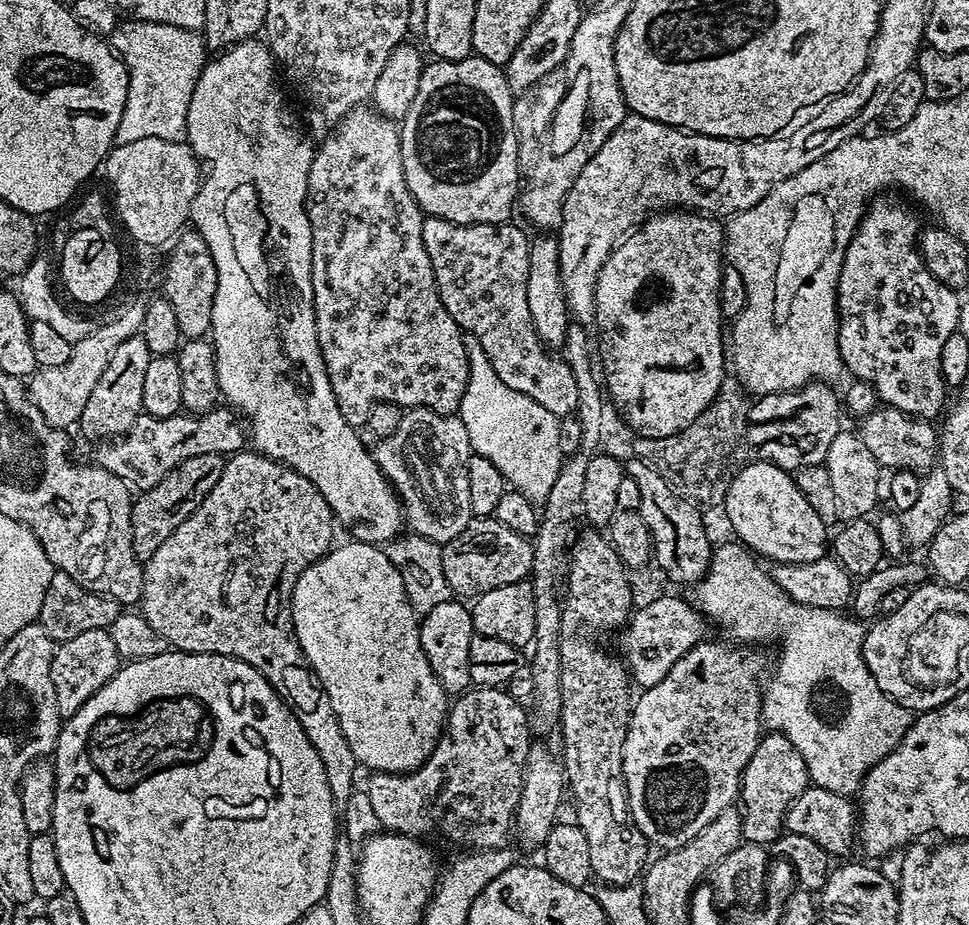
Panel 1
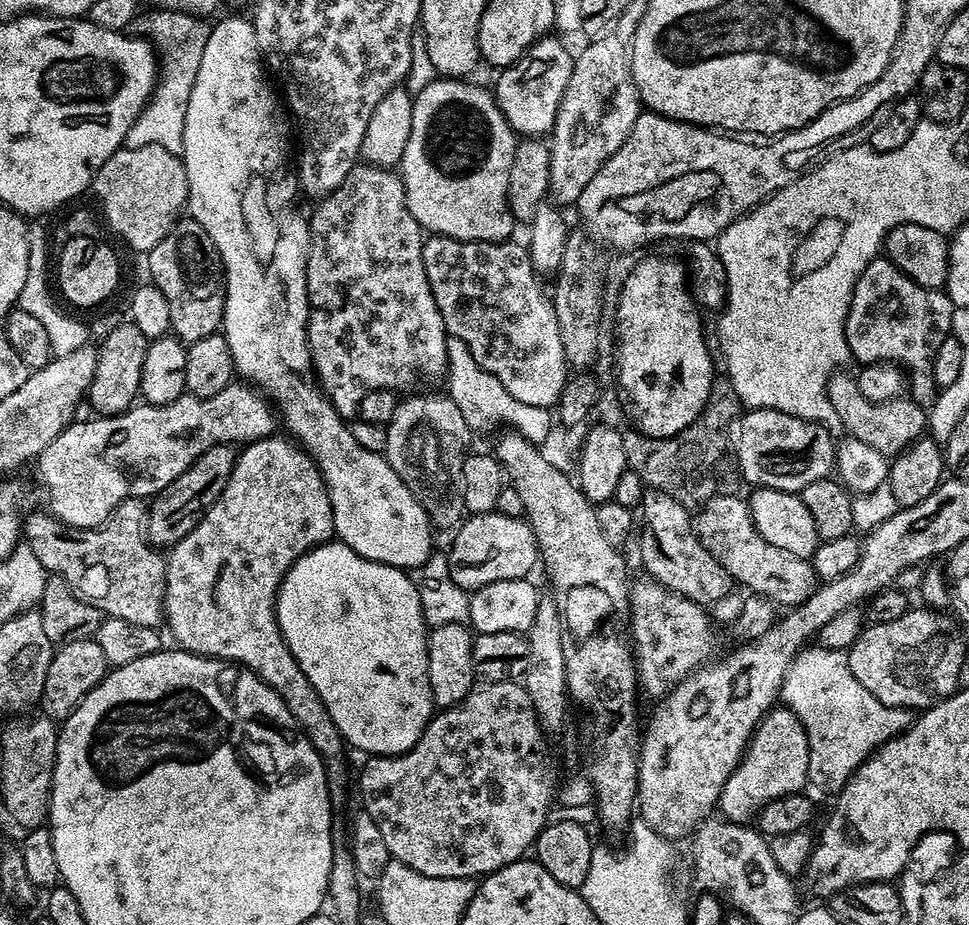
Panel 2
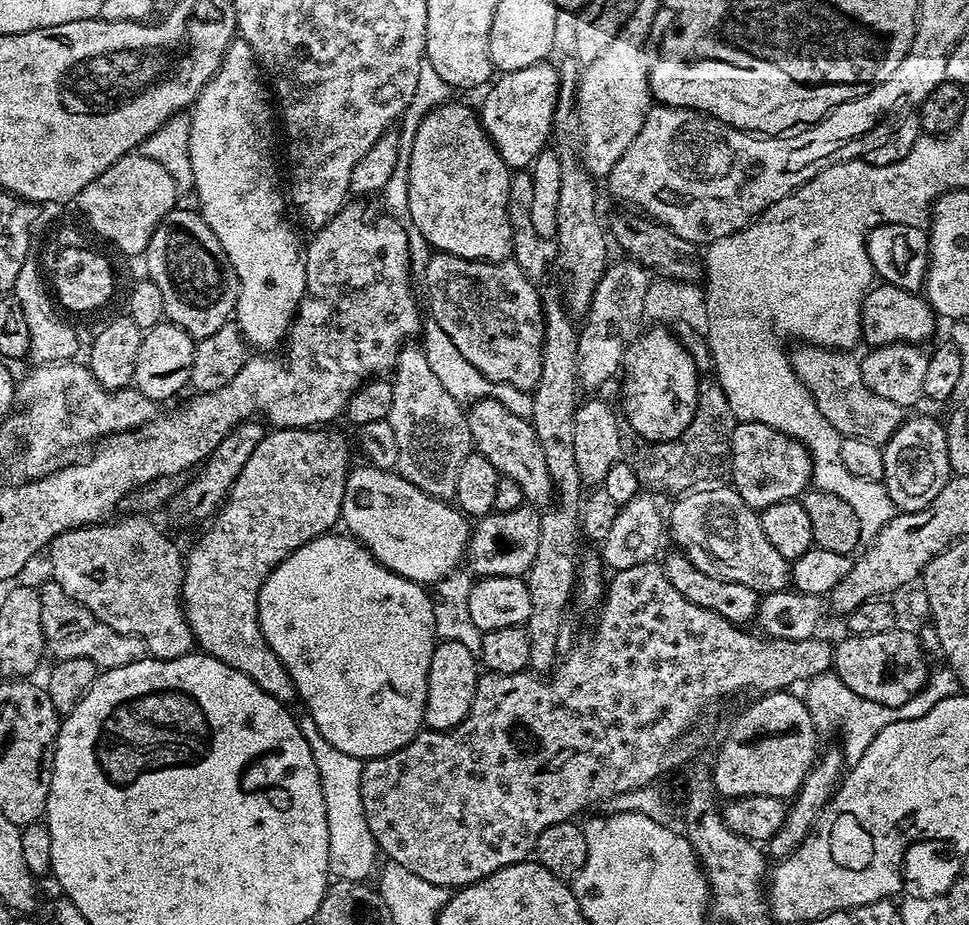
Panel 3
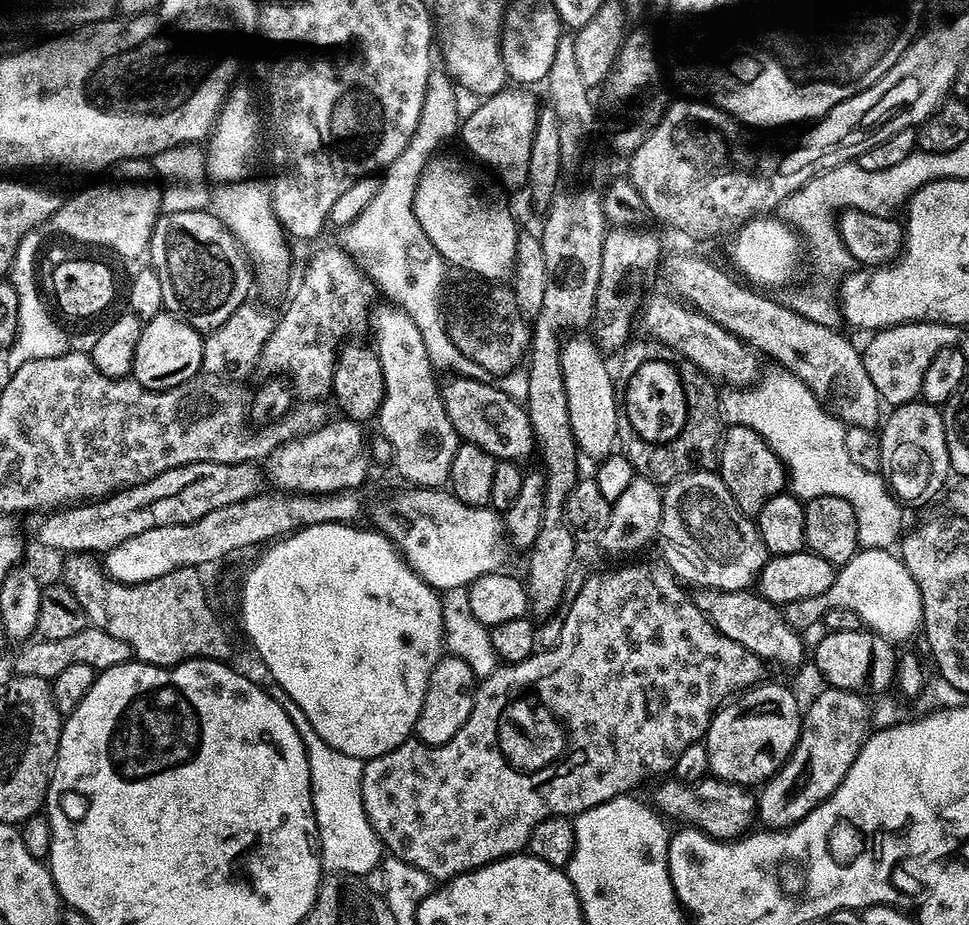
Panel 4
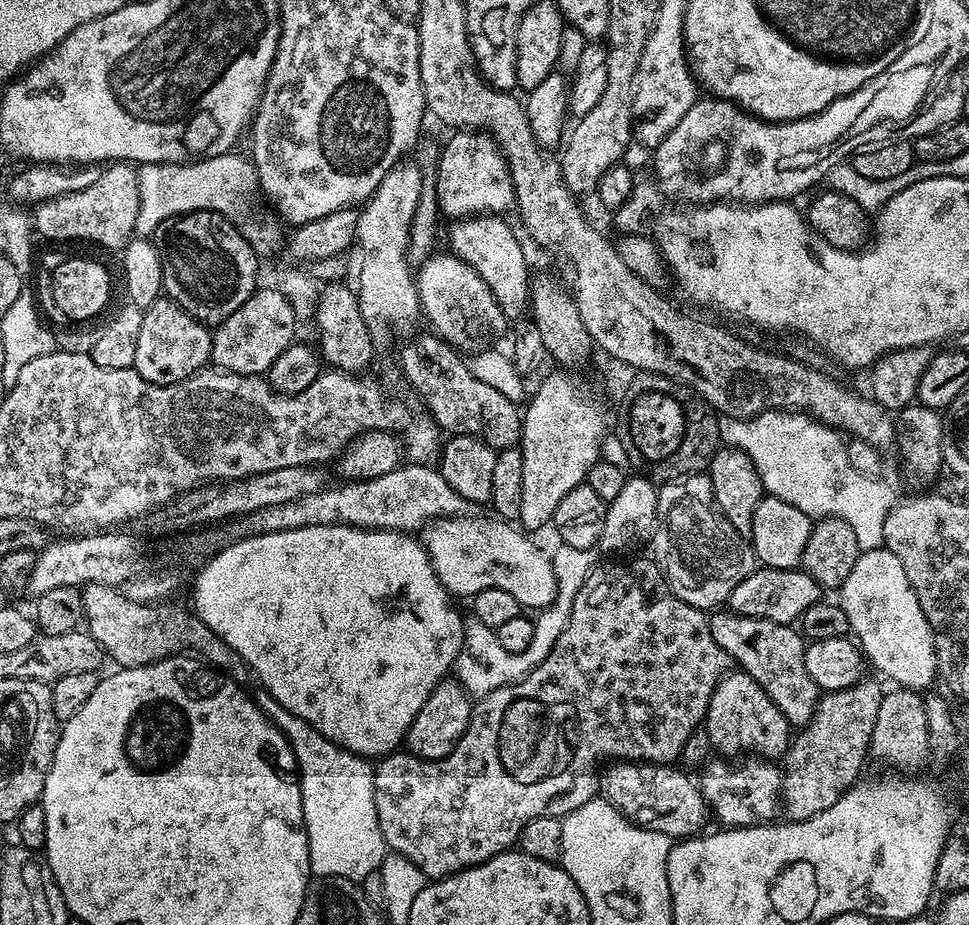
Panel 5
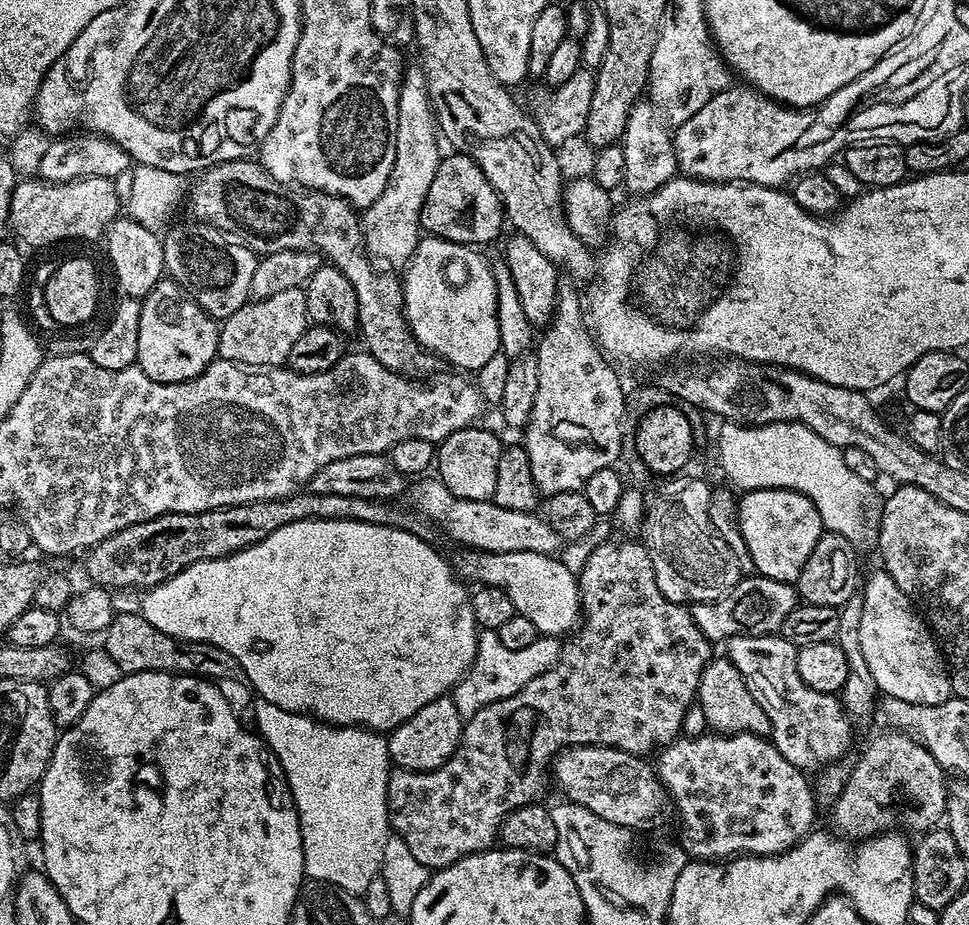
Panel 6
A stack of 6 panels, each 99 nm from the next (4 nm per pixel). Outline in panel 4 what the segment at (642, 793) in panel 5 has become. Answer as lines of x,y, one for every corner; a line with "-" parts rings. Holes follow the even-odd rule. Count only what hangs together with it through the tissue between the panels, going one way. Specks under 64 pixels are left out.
675,778
668,779
660,782
665,784
658,785
652,792
651,803
661,817
669,821
677,820
677,825
680,826
698,828
713,840
725,842
739,840
741,836
747,836
753,831
758,820
757,797
751,796
748,793
751,791
745,785
715,778
705,778
695,784
685,784

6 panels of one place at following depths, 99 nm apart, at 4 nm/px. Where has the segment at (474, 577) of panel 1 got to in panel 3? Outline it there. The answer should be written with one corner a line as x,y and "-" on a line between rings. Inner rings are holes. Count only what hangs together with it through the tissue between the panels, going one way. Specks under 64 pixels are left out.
525,506
509,512
492,512
481,516
475,521
468,537
468,551
466,553
466,568
473,577
486,576
518,576
523,577
534,562
534,554
538,551
538,526
540,512
535,507

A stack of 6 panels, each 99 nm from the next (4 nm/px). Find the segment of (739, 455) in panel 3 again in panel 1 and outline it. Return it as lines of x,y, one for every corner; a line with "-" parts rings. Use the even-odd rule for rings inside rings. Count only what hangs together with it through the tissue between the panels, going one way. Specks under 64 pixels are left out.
813,382
794,392
775,392
761,396
748,409
746,440
756,453
755,459
777,464
787,472
798,468
824,464
830,442
842,431
840,412
842,404
824,382

